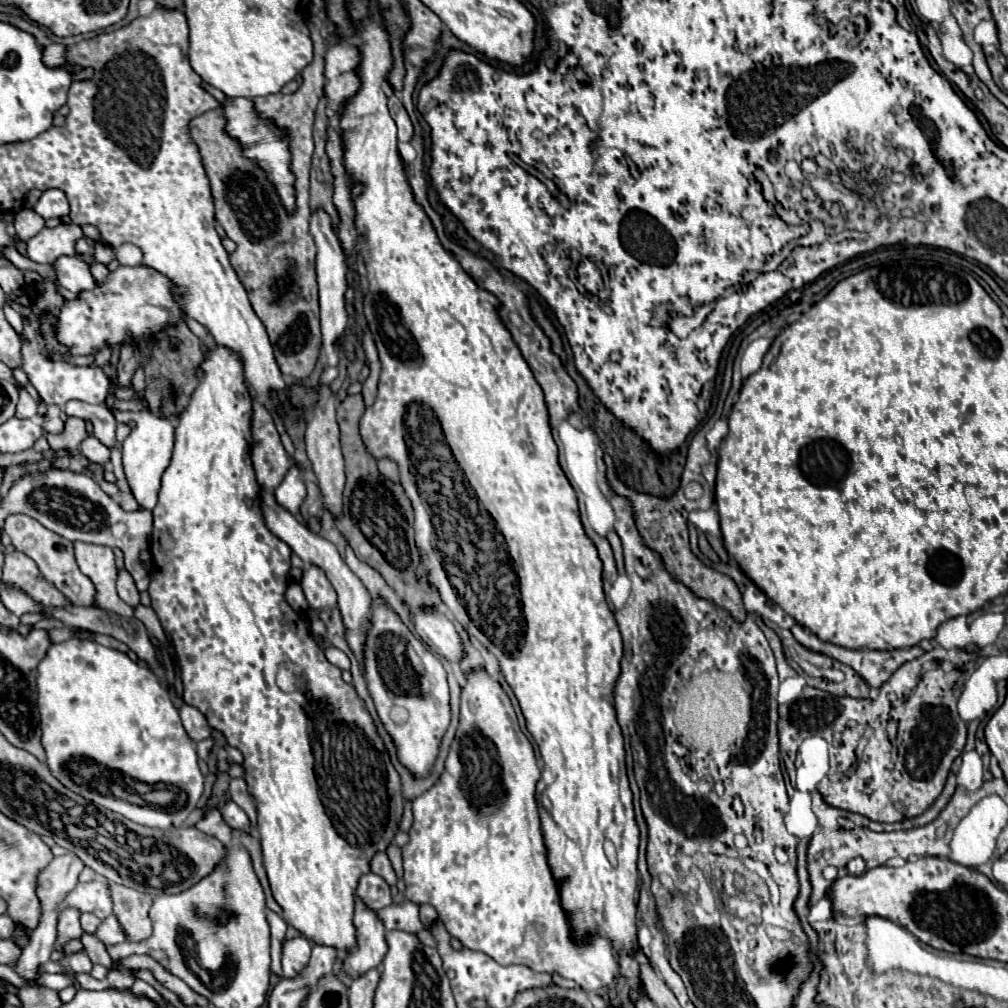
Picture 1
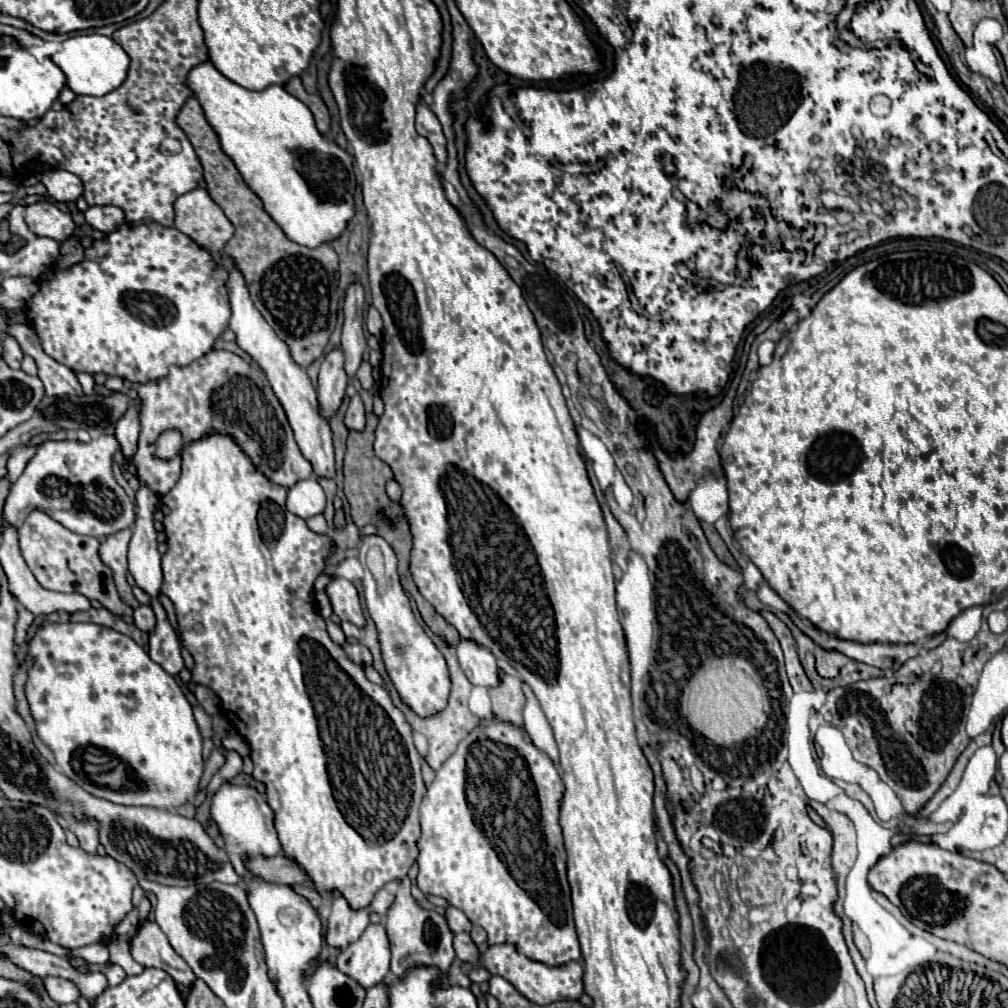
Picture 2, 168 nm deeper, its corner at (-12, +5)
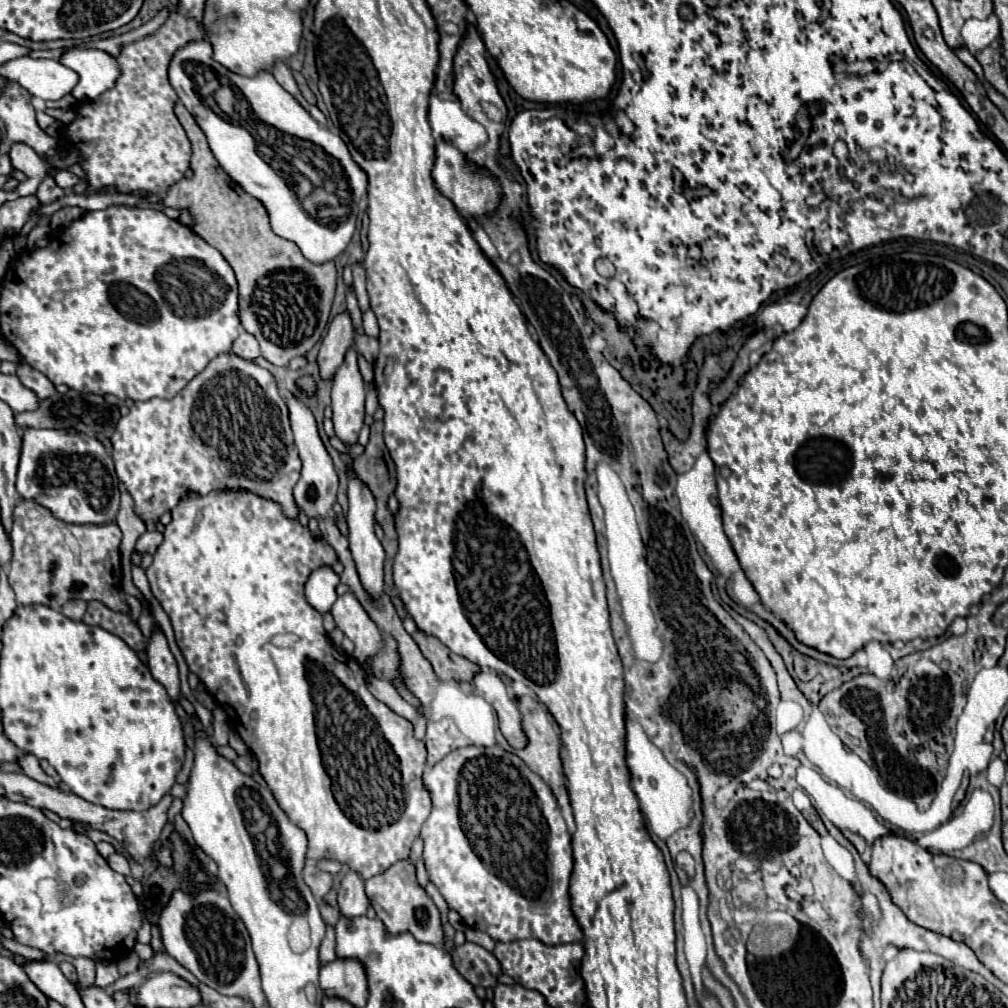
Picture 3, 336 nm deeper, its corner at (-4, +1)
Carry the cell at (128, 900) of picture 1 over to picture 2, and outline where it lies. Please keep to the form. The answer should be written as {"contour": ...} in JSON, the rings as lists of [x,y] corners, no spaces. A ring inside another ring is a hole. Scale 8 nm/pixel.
{"contour":[[[146,921],[140,925],[138,935],[130,941],[130,951],[134,961],[138,961],[142,967],[160,967],[186,987],[196,981],[194,971],[172,949],[168,937],[154,921]]]}

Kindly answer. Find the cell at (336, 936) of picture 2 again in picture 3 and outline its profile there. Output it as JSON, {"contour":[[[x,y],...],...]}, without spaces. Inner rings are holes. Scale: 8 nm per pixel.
{"contour":[[[348,871],[342,879],[342,885],[338,889],[336,897],[338,913],[344,919],[354,919],[358,915],[366,915],[368,897],[364,893],[364,881],[358,877],[358,873]]]}

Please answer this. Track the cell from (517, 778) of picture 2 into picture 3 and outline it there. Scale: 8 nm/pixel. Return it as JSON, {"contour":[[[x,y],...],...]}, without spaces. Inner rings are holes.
{"contour":[[[460,747],[422,775],[432,797],[432,813],[422,825],[428,879],[458,911],[464,925],[488,933],[494,941],[538,939],[544,945],[580,943],[582,931],[570,911],[568,881],[572,873],[570,833],[550,787],[514,753],[494,747]]]}

